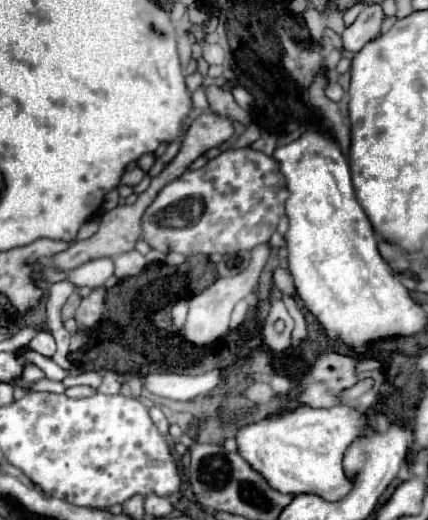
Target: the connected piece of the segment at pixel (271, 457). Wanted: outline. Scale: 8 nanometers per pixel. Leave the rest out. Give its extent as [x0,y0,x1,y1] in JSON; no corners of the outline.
[236,404,366,502]

